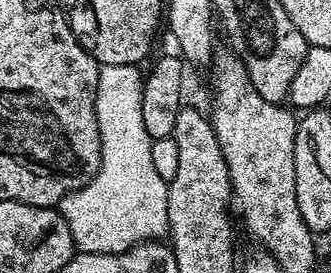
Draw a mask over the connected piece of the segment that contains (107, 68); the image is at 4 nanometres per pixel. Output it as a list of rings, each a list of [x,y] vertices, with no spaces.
[[[104,64],[99,69],[95,113],[101,138],[101,166],[85,187],[70,192],[57,205],[59,213],[69,226],[69,234],[73,234],[73,242],[79,252],[121,254],[139,244],[155,242],[168,235],[168,181],[163,180],[161,174],[157,174],[156,168],[153,167],[152,138],[149,130],[145,130],[145,121],[141,115],[144,73],[139,71],[134,64]]]

